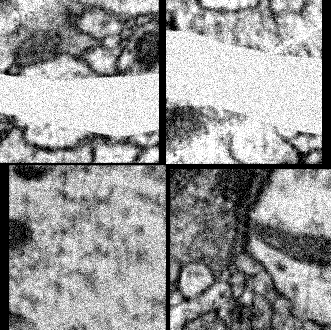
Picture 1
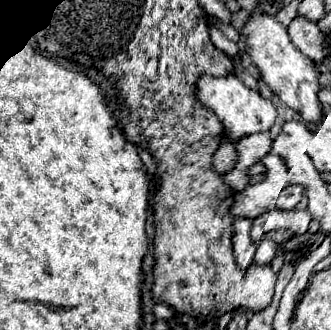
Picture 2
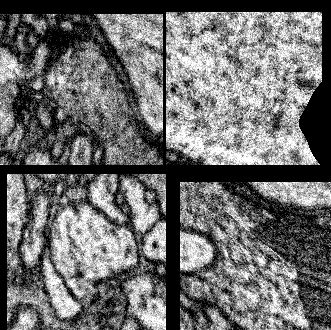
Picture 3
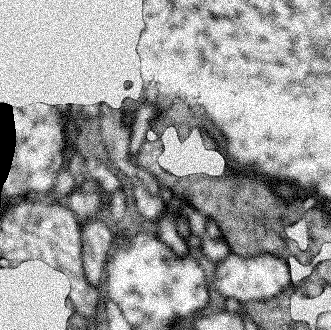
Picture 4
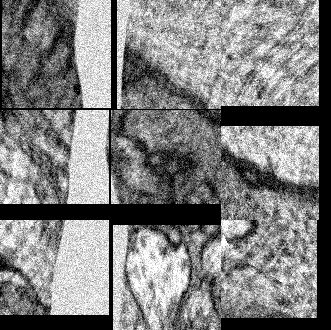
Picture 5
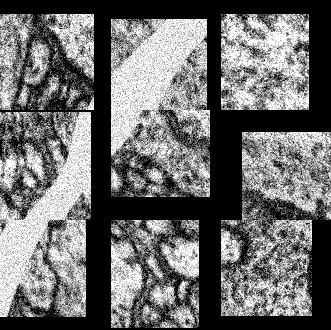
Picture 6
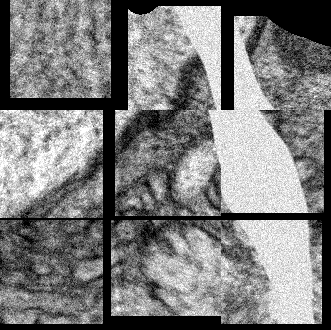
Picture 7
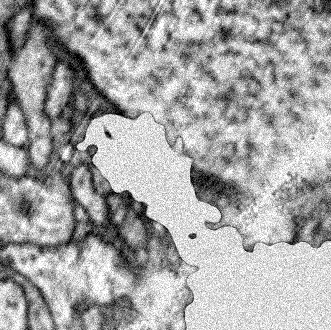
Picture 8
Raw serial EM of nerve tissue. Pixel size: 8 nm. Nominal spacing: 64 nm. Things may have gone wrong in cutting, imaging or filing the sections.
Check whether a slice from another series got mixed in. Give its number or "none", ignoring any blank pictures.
1

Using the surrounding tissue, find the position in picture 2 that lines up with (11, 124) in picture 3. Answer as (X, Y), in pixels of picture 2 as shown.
(316, 276)

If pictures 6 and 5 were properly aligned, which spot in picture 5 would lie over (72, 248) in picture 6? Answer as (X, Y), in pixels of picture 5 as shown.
(146, 272)

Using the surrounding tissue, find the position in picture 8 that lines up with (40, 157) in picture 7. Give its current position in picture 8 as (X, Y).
(186, 114)

